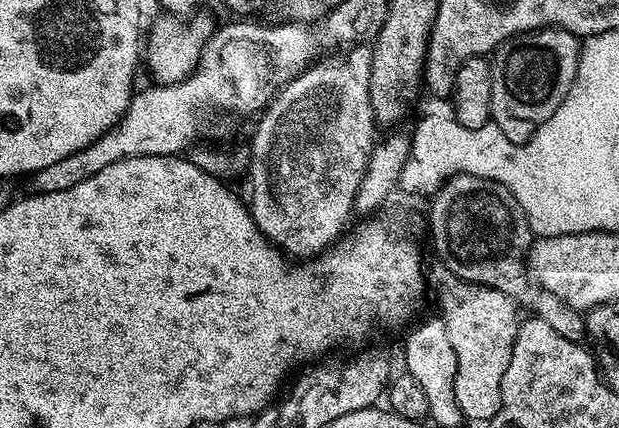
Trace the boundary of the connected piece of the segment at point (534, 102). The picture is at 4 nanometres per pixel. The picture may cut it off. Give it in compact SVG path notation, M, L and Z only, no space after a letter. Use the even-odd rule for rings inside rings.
M539 28L535 32L523 32L512 36L497 47L492 53L489 69L491 70L491 120L496 131L507 134L511 144L524 144L559 110L563 98L571 90L577 73L577 63L581 57L582 41L562 28Z

